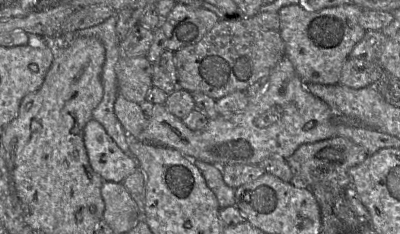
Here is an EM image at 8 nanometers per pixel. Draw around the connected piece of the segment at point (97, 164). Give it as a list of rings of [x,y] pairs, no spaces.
[[[93,118],[84,128],[84,144],[92,169],[105,181],[122,183],[138,169],[135,157],[126,154]]]

